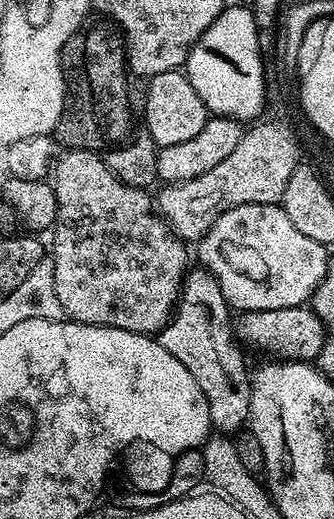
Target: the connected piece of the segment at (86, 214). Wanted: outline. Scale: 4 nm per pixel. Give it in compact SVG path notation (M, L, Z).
M68 148L62 149L60 153L56 155L55 165L51 170L51 185L55 196L57 197L57 221L53 223L51 227L51 235L53 234L53 250L51 246L51 257L53 259L53 271L55 272L55 296L59 296L59 304L63 304L63 312L65 318L71 322L82 322L88 326L110 326L111 328L123 328L127 332L135 332L136 334L148 334L150 336L160 335L161 330L168 324L169 319L173 317L173 311L177 309L177 300L181 296L181 285L185 283L185 276L187 273L187 267L190 265L189 254L185 251L186 243L182 239L178 238L176 234L170 230L169 225L165 223L164 218L157 213L155 209L154 199L151 197L148 189L140 186L128 186L123 180L119 180L119 176L115 176L115 172L111 172L111 168L105 163L104 157L96 150L71 150Z

